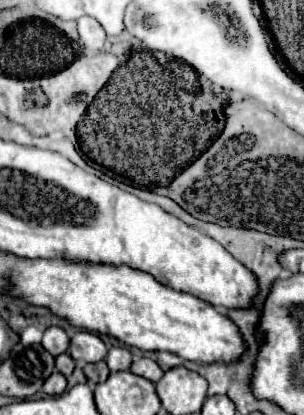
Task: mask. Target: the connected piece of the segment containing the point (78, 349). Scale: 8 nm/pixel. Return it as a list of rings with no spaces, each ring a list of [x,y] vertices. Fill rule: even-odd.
[[[79,331],[71,337],[69,355],[79,363],[97,363],[97,361],[105,359],[107,347],[97,335],[93,335],[89,331]]]

